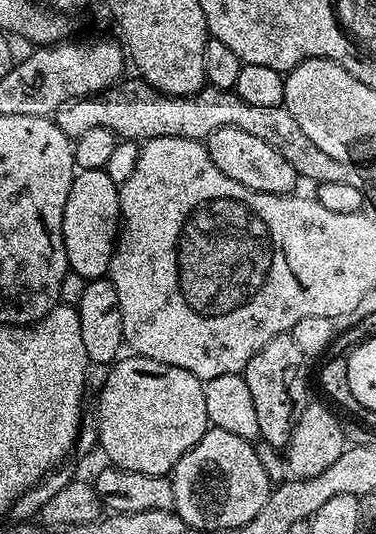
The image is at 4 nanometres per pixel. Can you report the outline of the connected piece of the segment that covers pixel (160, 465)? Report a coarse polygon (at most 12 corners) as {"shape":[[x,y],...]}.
{"shape":[[127,354],[99,394],[98,447],[166,476],[206,434],[204,381]]}

